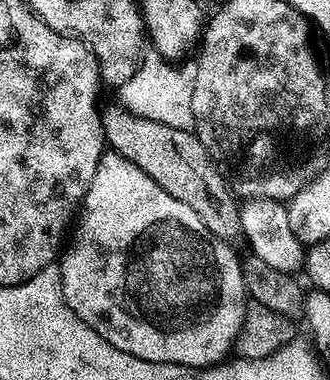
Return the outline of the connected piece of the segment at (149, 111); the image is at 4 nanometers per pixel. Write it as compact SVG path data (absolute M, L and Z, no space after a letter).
M147 38L140 47L140 63L130 81L125 82L117 90L118 101L122 107L137 117L148 118L151 121L162 122L179 130L192 131L195 126L194 112L191 110L191 94L193 85L188 73L177 69L165 56L155 50L155 46Z

